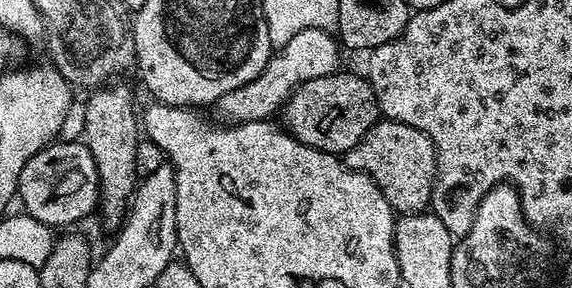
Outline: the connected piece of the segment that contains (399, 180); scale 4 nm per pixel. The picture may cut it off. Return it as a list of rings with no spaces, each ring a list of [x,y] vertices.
[[[381,118],[372,126],[369,134],[365,134],[361,142],[357,142],[357,146],[353,146],[345,153],[345,162],[353,170],[364,172],[366,176],[373,178],[381,194],[385,194],[385,202],[389,202],[389,206],[395,209],[396,213],[410,214],[430,209],[435,185],[435,147],[431,139],[421,130],[413,126],[405,126],[405,122]]]

